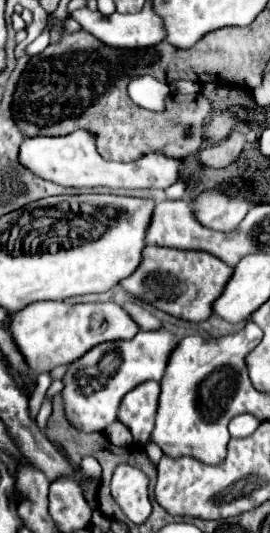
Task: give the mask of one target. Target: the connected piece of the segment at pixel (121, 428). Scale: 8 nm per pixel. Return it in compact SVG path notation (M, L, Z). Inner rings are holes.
M118 420L114 424L110 424L110 428L106 428L106 438L116 446L130 446L132 444L130 430L126 430L126 426L120 424Z

